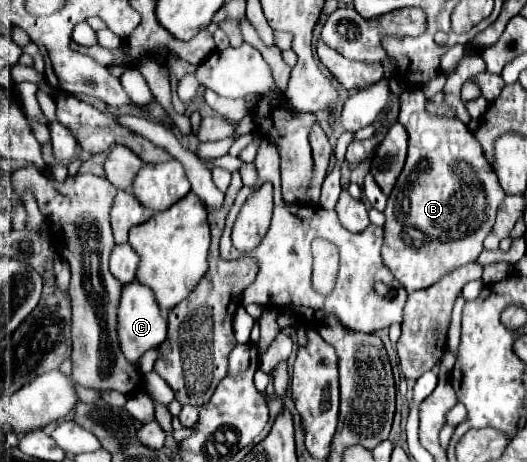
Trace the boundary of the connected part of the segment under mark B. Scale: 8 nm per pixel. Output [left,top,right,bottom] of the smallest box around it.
[383,86,505,292]

